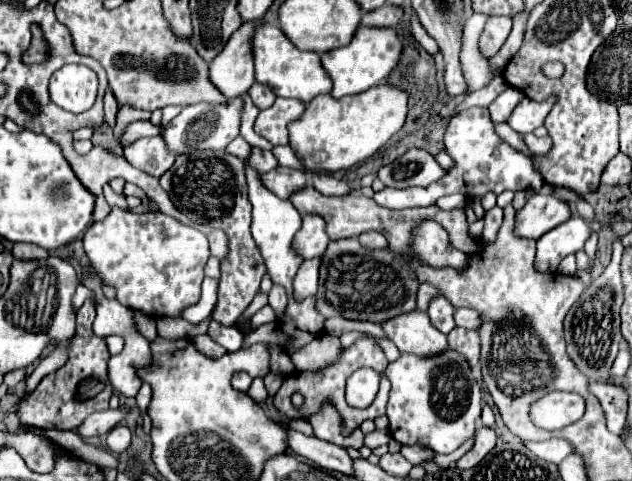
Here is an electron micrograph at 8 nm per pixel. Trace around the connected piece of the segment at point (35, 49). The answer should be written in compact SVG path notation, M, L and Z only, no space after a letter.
M32 25L32 40L28 51L24 53L24 63L43 63L48 57L48 44L44 40L42 30Z

